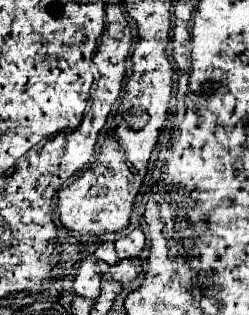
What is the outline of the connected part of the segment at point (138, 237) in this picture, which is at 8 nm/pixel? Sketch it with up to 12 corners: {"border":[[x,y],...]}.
{"border":[[141,228],[115,242],[117,256],[139,258],[145,248]]}

